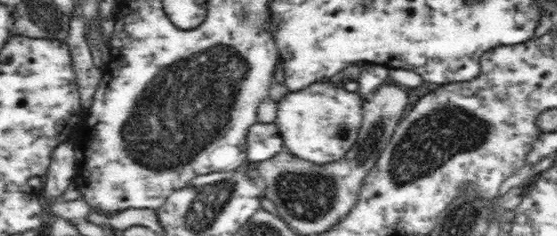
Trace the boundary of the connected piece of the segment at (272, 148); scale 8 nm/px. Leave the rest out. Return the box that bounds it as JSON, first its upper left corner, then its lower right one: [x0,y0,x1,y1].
[247,122,290,162]

